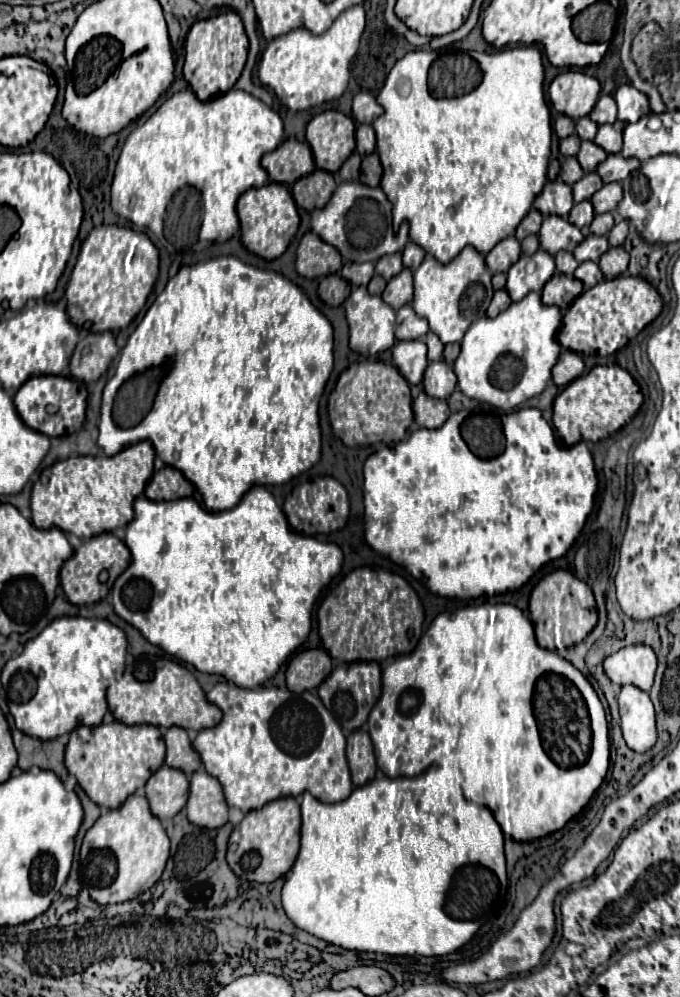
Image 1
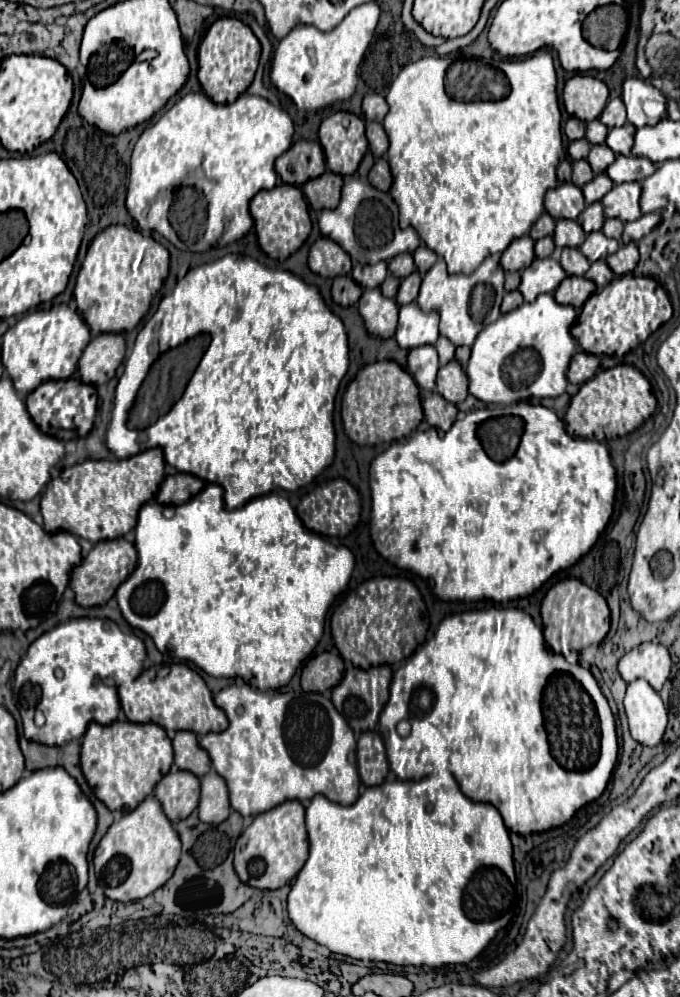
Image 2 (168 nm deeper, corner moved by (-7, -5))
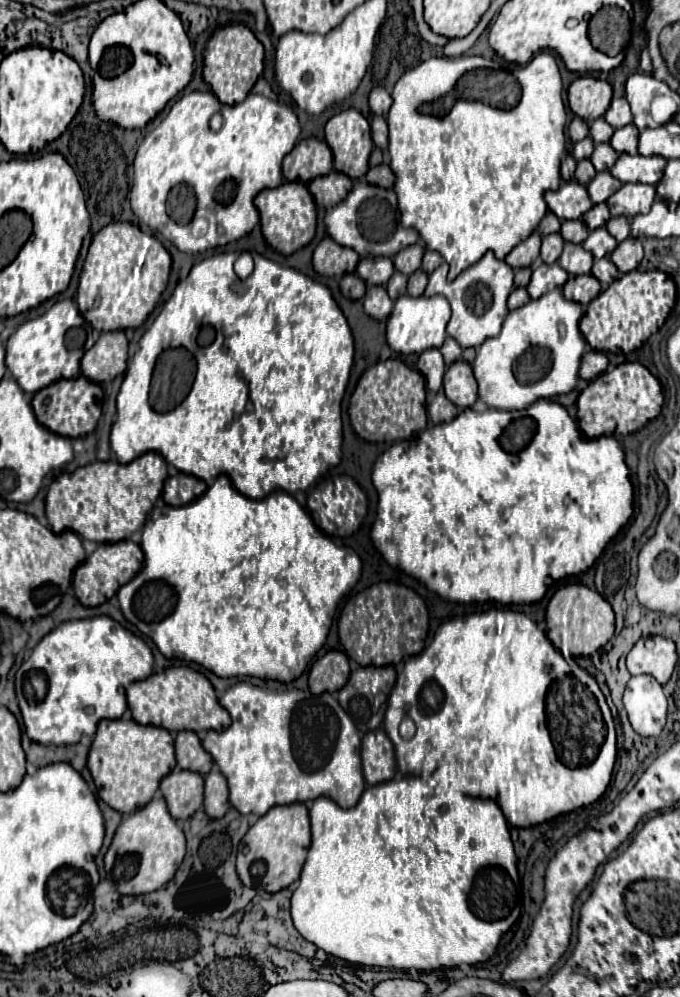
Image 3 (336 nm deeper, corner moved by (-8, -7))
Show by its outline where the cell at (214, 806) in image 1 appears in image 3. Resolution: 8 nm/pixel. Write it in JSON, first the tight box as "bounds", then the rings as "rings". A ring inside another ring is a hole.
{"bounds":[204,764,228,818],"rings":[[[214,764],[210,774],[206,776],[206,790],[204,790],[204,810],[210,818],[222,818],[228,812],[228,782],[224,774]]]}

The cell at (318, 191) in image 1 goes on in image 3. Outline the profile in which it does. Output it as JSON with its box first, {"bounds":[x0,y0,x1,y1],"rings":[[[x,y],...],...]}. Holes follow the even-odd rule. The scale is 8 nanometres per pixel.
{"bounds":[308,172,352,208],"rings":[[[330,172],[326,176],[314,178],[308,184],[308,190],[318,206],[332,208],[348,196],[348,190],[352,190],[352,178],[340,172]]]}

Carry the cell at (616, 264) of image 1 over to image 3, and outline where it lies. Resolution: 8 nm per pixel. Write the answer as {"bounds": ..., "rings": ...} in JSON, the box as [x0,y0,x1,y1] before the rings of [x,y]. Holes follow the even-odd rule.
{"bounds":[610,238,642,274],"rings":[[[626,238],[622,240],[616,250],[610,254],[610,260],[616,264],[616,268],[626,274],[638,268],[642,260],[642,242],[636,238]]]}

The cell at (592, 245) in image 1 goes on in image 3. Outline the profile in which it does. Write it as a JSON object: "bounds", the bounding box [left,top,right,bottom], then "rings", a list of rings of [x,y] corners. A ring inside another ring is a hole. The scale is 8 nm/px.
{"bounds":[582,228,618,260],"rings":[[[600,228],[600,230],[592,230],[592,232],[588,234],[588,238],[582,242],[582,246],[584,246],[588,252],[592,252],[596,260],[600,260],[600,258],[608,256],[608,254],[618,246],[618,242],[616,242],[616,238],[612,238],[612,236],[608,234],[606,228]]]}

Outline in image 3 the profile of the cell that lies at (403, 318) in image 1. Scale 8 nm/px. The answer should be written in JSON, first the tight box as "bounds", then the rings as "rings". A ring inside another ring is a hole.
{"bounds":[386,296,450,354],"rings":[[[400,296],[394,302],[394,310],[388,316],[386,324],[386,340],[388,346],[400,354],[420,354],[430,348],[440,348],[446,338],[446,324],[450,320],[450,304],[444,296]]]}

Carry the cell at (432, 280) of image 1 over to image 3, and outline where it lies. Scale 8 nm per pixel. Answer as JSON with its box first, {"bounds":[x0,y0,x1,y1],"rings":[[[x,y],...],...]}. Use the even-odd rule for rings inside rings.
{"bounds":[424,252,514,348],"rings":[[[488,252],[488,254],[484,254],[484,258],[480,258],[480,262],[476,262],[462,274],[458,274],[454,282],[448,282],[446,276],[448,276],[448,264],[442,262],[430,274],[424,294],[426,296],[440,294],[450,302],[452,318],[448,322],[448,336],[456,338],[456,342],[460,342],[462,348],[470,348],[470,346],[478,348],[484,340],[500,334],[502,322],[508,314],[506,300],[514,288],[514,282],[512,282],[514,270],[504,260],[498,260],[492,252]]]}

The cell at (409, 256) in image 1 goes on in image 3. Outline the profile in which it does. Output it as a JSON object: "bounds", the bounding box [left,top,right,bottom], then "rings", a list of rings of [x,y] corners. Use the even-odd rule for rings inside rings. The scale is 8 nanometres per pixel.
{"bounds":[422,250,442,274],"rings":[[[426,250],[424,260],[422,260],[422,270],[428,272],[428,274],[432,274],[432,270],[436,270],[440,266],[440,262],[442,262],[440,254],[436,254],[434,250]]]}

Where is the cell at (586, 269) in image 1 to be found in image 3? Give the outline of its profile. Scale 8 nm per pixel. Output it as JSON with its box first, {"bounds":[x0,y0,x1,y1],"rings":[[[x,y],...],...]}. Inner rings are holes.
{"bounds":[592,256,620,288],"rings":[[[604,256],[604,258],[600,258],[600,260],[594,262],[594,266],[592,266],[592,274],[600,280],[600,284],[602,284],[604,288],[606,288],[608,284],[612,284],[612,282],[620,276],[618,268],[612,264],[612,260],[610,260],[608,256]]]}

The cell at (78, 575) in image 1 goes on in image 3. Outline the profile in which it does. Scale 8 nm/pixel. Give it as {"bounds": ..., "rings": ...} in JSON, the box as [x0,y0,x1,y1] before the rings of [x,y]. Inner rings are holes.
{"bounds":[74,540,144,606],"rings":[[[120,540],[114,544],[100,544],[94,554],[82,562],[74,572],[74,590],[76,598],[84,606],[100,606],[106,600],[110,600],[120,586],[128,584],[142,568],[144,564],[144,552],[142,548],[132,540]]]}

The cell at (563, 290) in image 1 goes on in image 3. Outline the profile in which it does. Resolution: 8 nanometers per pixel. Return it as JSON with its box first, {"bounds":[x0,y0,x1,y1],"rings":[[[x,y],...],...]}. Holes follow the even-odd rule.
{"bounds":[564,274,600,308],"rings":[[[584,274],[584,276],[572,276],[568,278],[568,282],[564,284],[564,296],[568,300],[580,302],[584,308],[600,294],[600,282],[592,276],[592,274]]]}

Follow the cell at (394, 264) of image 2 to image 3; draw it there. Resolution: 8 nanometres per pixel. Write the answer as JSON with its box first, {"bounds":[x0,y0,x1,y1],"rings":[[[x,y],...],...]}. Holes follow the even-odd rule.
{"bounds":[394,244,424,276],"rings":[[[422,244],[406,246],[404,250],[400,250],[400,254],[394,256],[394,266],[396,266],[396,270],[400,270],[402,274],[410,276],[412,272],[416,272],[416,270],[420,268],[422,256],[424,256],[424,246],[422,246]]]}

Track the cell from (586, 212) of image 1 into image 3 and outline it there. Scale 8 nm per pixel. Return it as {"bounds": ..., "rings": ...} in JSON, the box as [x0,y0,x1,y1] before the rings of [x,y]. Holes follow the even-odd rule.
{"bounds":[584,202,610,230],"rings":[[[602,202],[602,204],[596,204],[592,206],[592,210],[588,210],[588,214],[584,214],[584,224],[588,226],[588,230],[596,230],[596,228],[602,228],[608,220],[610,220],[610,212],[608,212],[608,206]]]}

